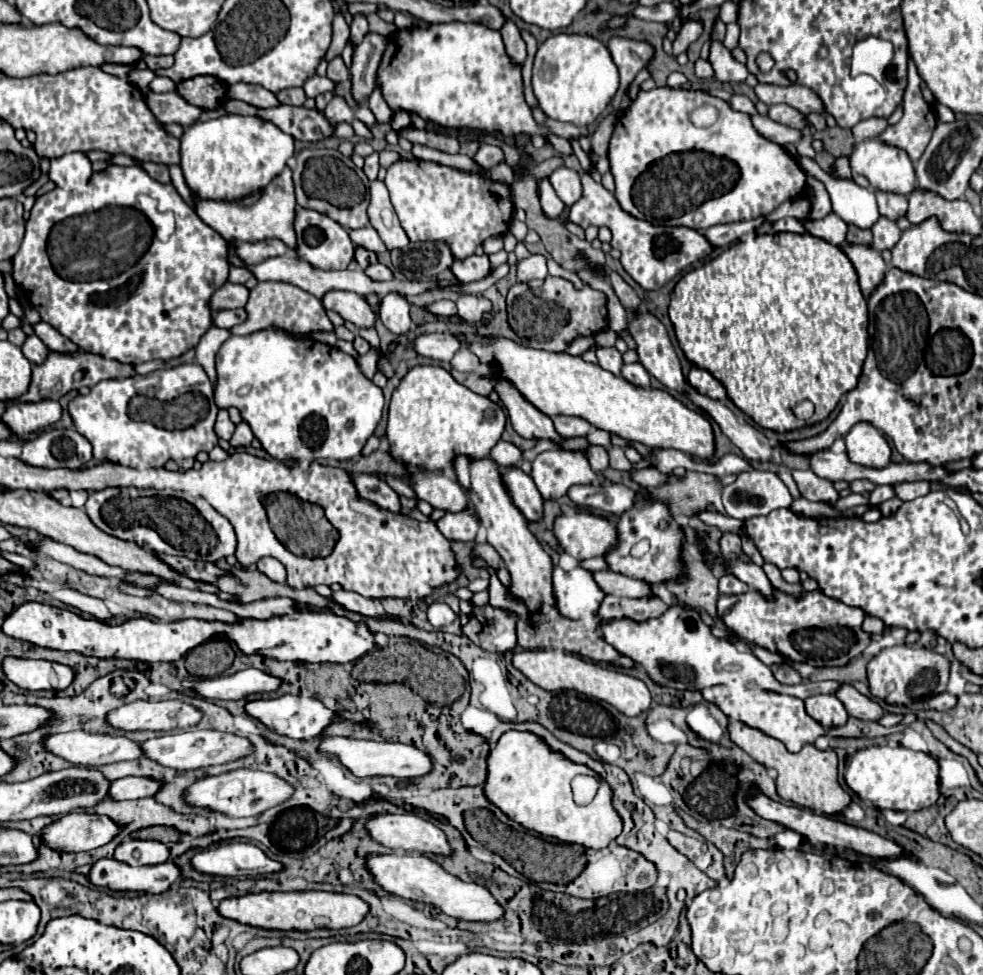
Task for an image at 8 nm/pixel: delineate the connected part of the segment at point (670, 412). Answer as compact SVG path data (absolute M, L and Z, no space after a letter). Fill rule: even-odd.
M458 335L482 363L490 365L498 361L502 377L510 379L516 389L538 407L544 415L576 415L590 421L594 427L614 433L626 441L644 443L650 449L678 449L686 455L710 461L716 451L714 431L710 419L698 409L686 407L664 389L644 389L632 385L624 377L618 377L598 363L586 363L582 357L568 353L552 353L518 345L508 339L482 339L482 343L470 341Z

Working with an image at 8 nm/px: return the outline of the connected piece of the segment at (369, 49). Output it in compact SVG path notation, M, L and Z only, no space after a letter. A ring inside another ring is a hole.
M366 33L364 41L354 49L352 55L352 97L356 103L366 103L376 89L374 71L378 69L378 59L386 47L386 37L378 33Z

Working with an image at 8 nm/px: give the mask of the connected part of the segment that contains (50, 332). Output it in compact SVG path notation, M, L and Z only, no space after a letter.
M40 321L38 325L34 325L34 333L42 339L42 343L50 351L56 351L56 353L76 353L78 351L78 347L70 339L66 339L64 335L60 335L54 327L50 327L44 321Z

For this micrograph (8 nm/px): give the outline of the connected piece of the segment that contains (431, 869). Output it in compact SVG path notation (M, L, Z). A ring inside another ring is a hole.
M390 853L390 855L370 855L366 867L374 875L376 883L402 899L430 903L442 913L462 919L462 921L498 921L504 917L504 907L494 899L494 895L476 883L464 883L458 877L446 873L438 863L428 859L426 855L408 855L408 853Z

